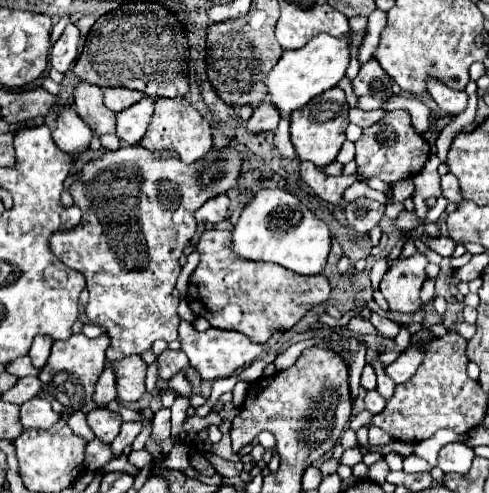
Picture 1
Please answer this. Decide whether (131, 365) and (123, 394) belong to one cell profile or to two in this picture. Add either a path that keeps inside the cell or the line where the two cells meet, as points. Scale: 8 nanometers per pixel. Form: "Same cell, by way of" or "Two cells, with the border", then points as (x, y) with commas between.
Same cell, by way of (126, 394)

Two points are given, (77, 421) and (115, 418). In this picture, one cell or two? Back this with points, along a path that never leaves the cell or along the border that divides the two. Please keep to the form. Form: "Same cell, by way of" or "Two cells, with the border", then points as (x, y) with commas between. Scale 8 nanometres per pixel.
Two cells, with the border (87, 415), (88, 426), (91, 428), (91, 431), (93, 432), (93, 435), (95, 435), (95, 437)

